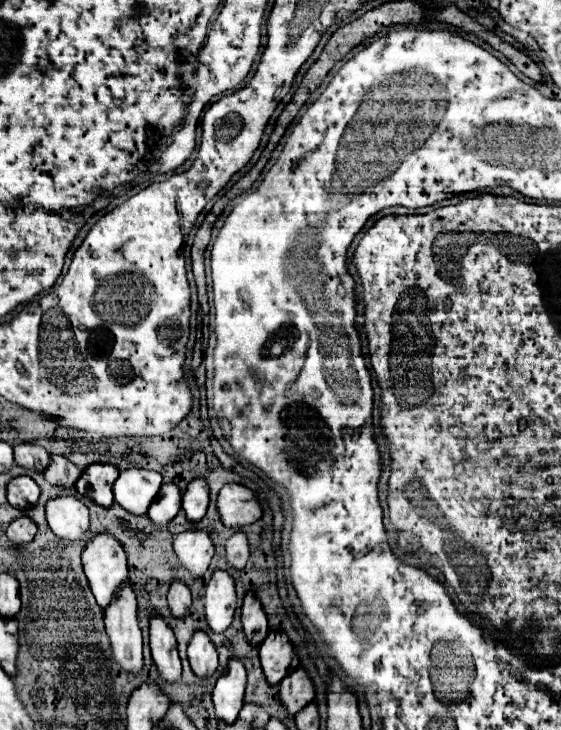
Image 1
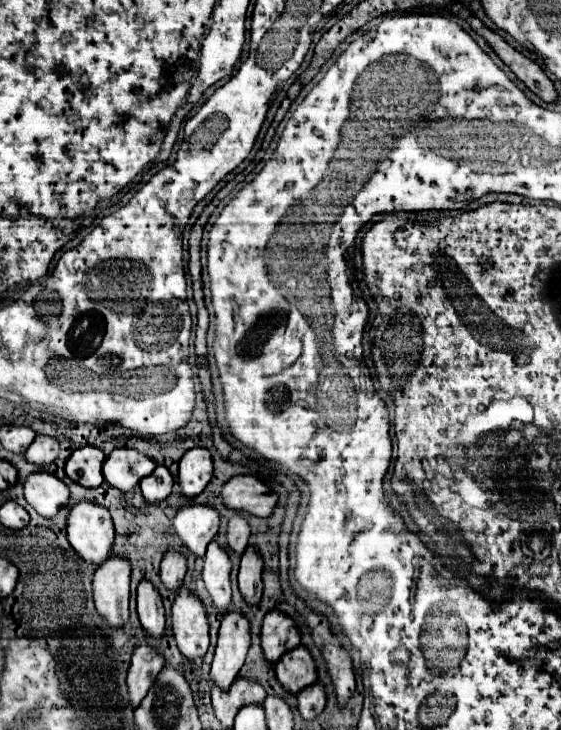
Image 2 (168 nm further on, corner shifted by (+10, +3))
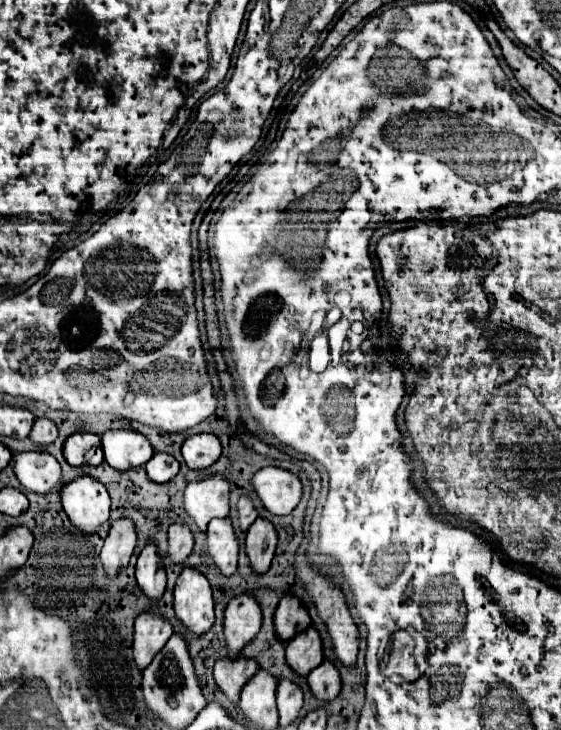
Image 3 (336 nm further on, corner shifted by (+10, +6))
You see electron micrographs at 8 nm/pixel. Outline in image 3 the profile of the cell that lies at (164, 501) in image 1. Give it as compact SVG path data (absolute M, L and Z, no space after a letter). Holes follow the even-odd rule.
M156 452L150 462L146 462L146 472L150 476L150 480L162 484L162 482L168 482L172 480L180 470L180 464L174 456L170 454L162 454L162 452Z

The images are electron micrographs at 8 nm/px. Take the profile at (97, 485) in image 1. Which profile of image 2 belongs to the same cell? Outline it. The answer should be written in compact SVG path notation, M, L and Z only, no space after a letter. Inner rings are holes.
M82 447L70 455L66 461L66 475L88 489L96 489L102 485L102 465L106 455L96 447Z

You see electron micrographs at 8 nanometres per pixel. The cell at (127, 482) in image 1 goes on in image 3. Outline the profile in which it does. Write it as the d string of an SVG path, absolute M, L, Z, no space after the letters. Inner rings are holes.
M108 430L102 434L104 458L116 470L142 466L154 456L148 438L136 430Z

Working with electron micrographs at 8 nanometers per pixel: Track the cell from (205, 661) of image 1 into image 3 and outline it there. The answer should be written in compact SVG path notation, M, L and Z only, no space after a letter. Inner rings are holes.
M184 568L174 588L174 610L186 628L204 634L214 624L214 598L208 578L196 568Z

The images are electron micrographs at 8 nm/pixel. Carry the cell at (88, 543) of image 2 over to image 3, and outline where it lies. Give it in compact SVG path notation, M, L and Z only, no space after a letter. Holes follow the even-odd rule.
M78 476L64 484L60 500L68 518L80 530L92 534L110 518L110 496L102 482L90 476Z

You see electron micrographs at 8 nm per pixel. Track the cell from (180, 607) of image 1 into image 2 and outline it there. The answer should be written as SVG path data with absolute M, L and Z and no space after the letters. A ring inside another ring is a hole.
M168 551L166 557L162 559L162 567L160 567L160 579L166 585L166 589L178 591L184 575L186 575L186 559L180 553Z

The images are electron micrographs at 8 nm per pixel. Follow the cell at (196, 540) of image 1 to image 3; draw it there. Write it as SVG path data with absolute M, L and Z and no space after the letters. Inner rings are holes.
M206 476L186 486L184 506L186 512L196 520L200 530L206 530L212 518L226 518L230 512L230 482L220 476Z

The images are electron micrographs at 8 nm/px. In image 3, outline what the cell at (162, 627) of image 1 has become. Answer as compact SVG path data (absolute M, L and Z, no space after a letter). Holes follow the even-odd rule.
M146 542L146 546L142 548L142 552L138 556L136 580L148 598L156 600L164 594L166 570L162 564L162 558L158 556L158 550L154 548L154 542Z

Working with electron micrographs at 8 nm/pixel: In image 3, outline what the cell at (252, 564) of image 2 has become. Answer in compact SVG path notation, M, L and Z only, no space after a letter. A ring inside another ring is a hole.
M256 518L246 536L246 554L250 558L254 572L264 574L270 568L276 544L278 544L276 528L266 518Z

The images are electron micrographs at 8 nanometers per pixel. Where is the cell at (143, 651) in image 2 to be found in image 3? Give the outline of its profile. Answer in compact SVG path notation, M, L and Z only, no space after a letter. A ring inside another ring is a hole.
M140 614L134 622L134 660L140 670L164 648L174 634L172 624L160 614Z

